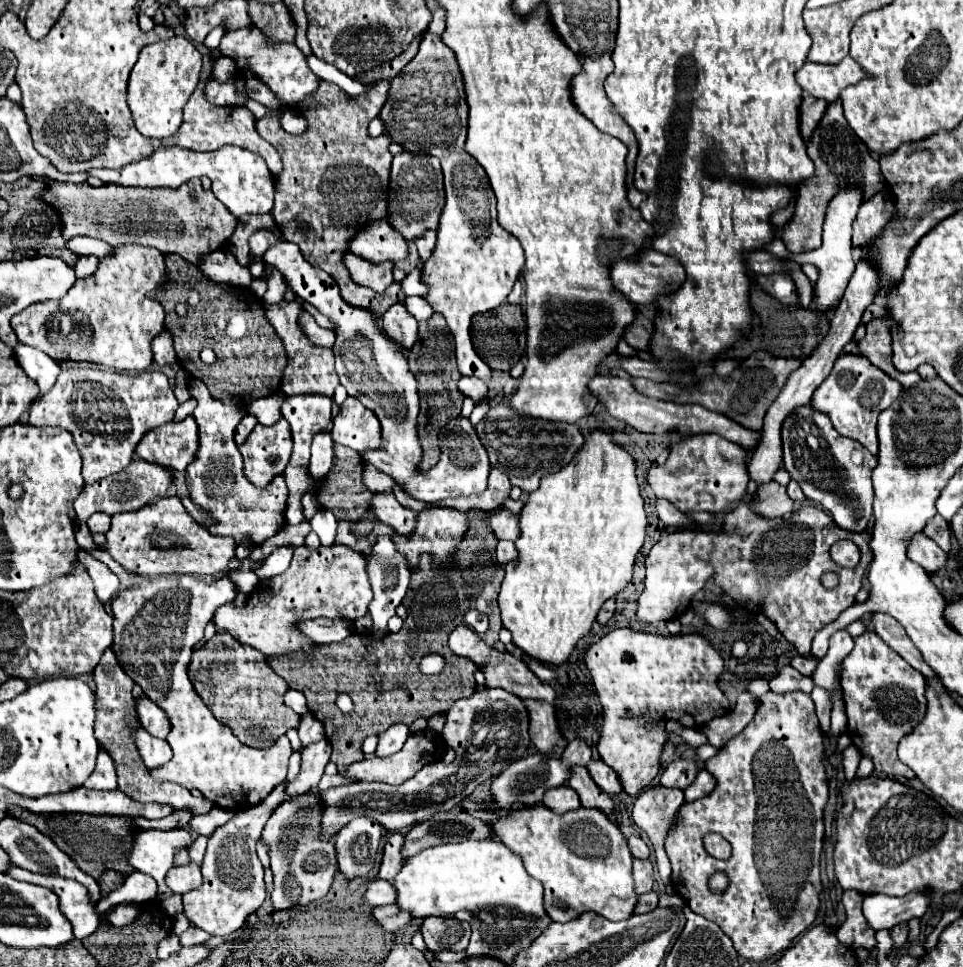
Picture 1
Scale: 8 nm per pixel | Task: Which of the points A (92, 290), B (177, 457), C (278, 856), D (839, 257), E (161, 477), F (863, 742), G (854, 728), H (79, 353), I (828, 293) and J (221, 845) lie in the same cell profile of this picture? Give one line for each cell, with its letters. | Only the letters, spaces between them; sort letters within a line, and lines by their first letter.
A H
B
C
D I
E
F G
J

